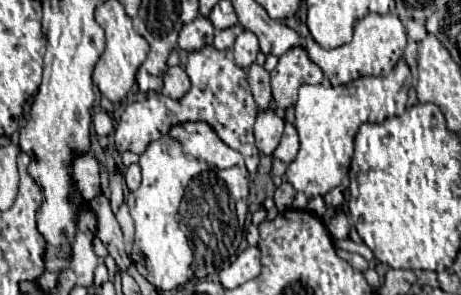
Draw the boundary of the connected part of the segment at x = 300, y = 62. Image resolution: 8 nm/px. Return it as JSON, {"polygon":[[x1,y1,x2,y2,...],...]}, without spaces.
{"polygon":[[302,47,290,49,278,59,272,75,272,95,274,105,284,111,296,103,296,93,300,85,318,81,322,83,324,75,316,63,312,63]]}

